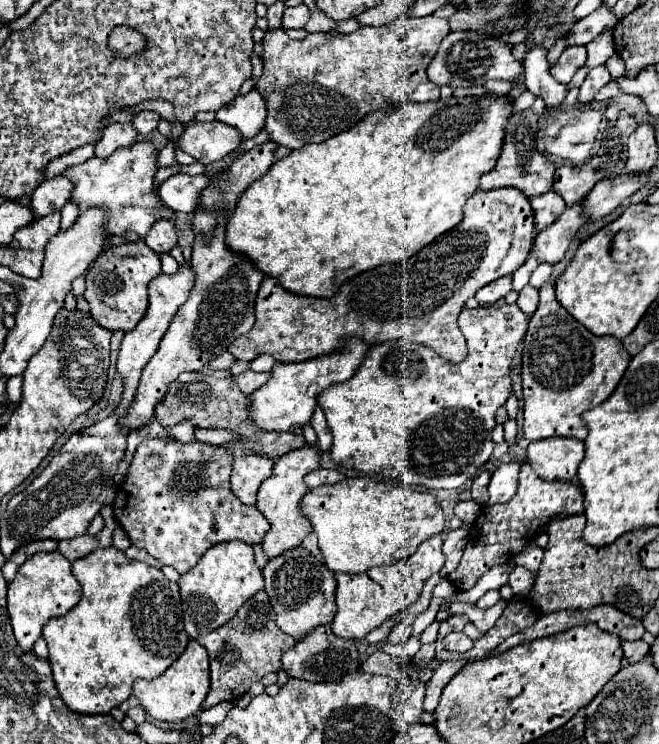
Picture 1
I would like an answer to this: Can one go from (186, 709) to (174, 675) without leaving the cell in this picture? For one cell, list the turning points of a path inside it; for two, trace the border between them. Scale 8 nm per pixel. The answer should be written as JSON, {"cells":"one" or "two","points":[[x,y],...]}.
{"cells":"one","points":[[180,692]]}

